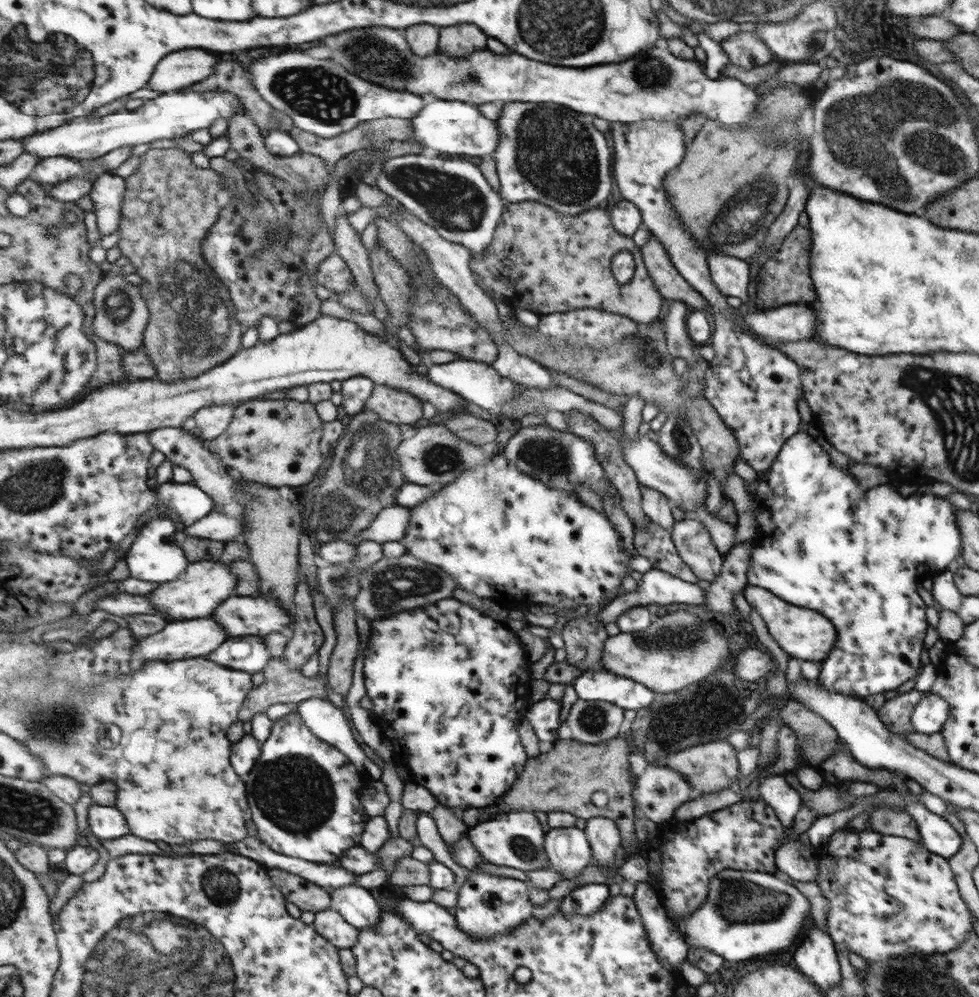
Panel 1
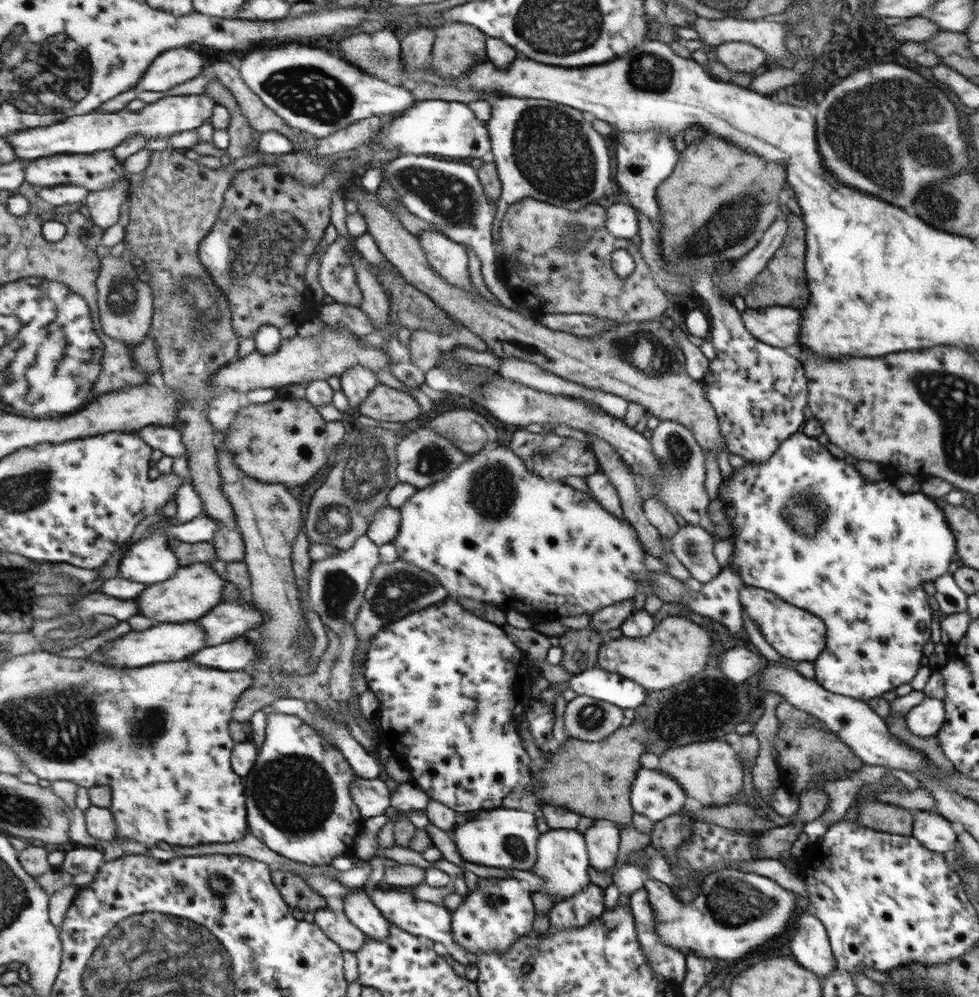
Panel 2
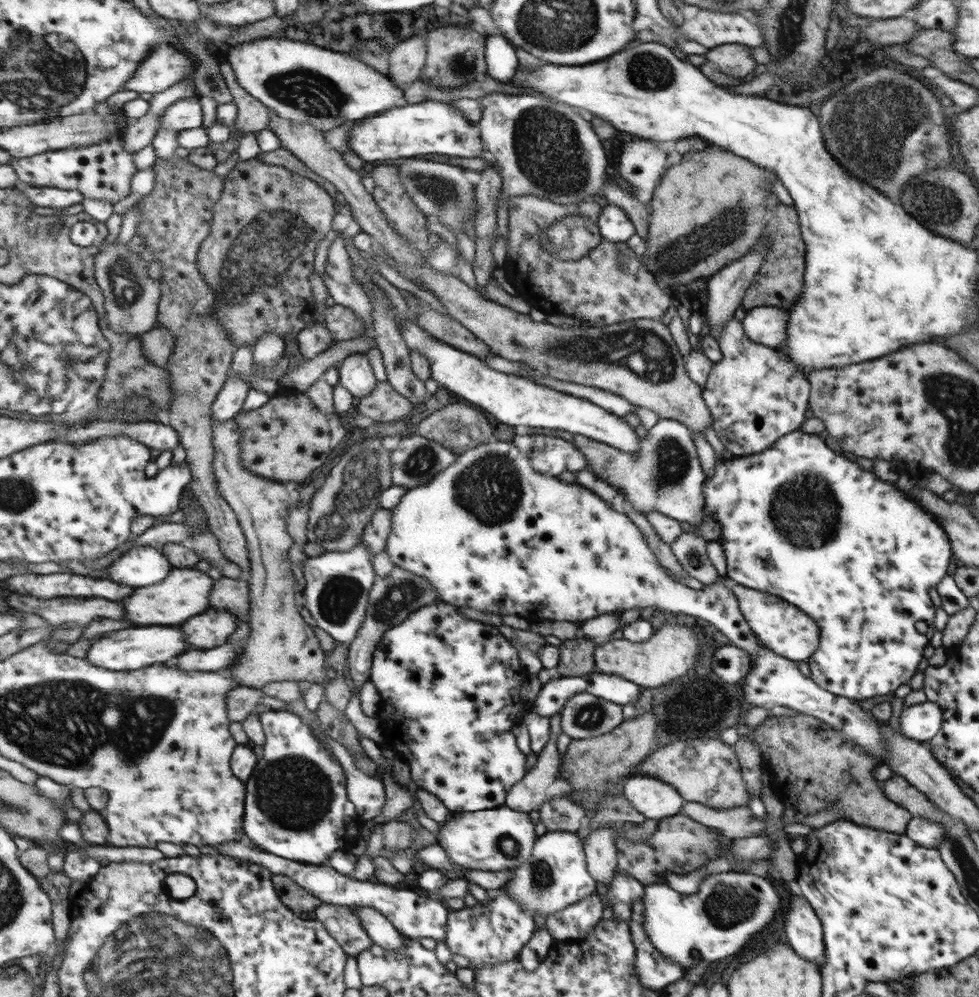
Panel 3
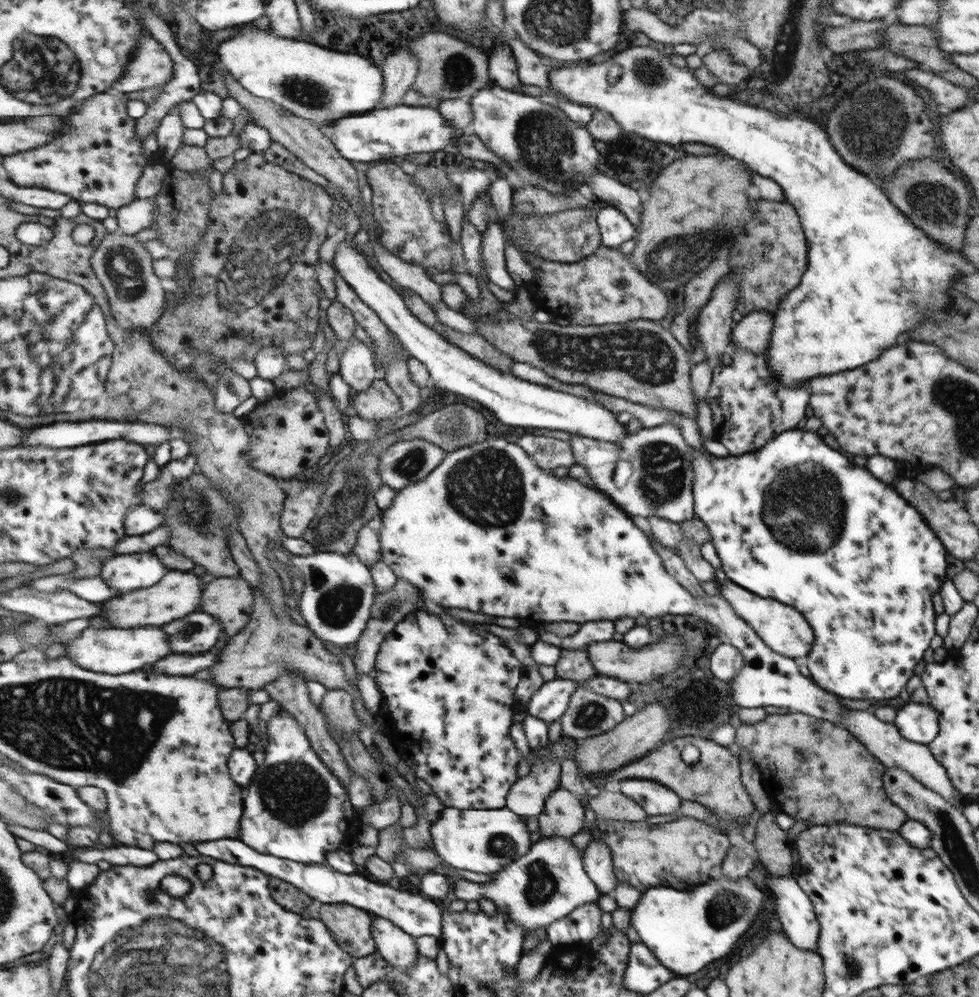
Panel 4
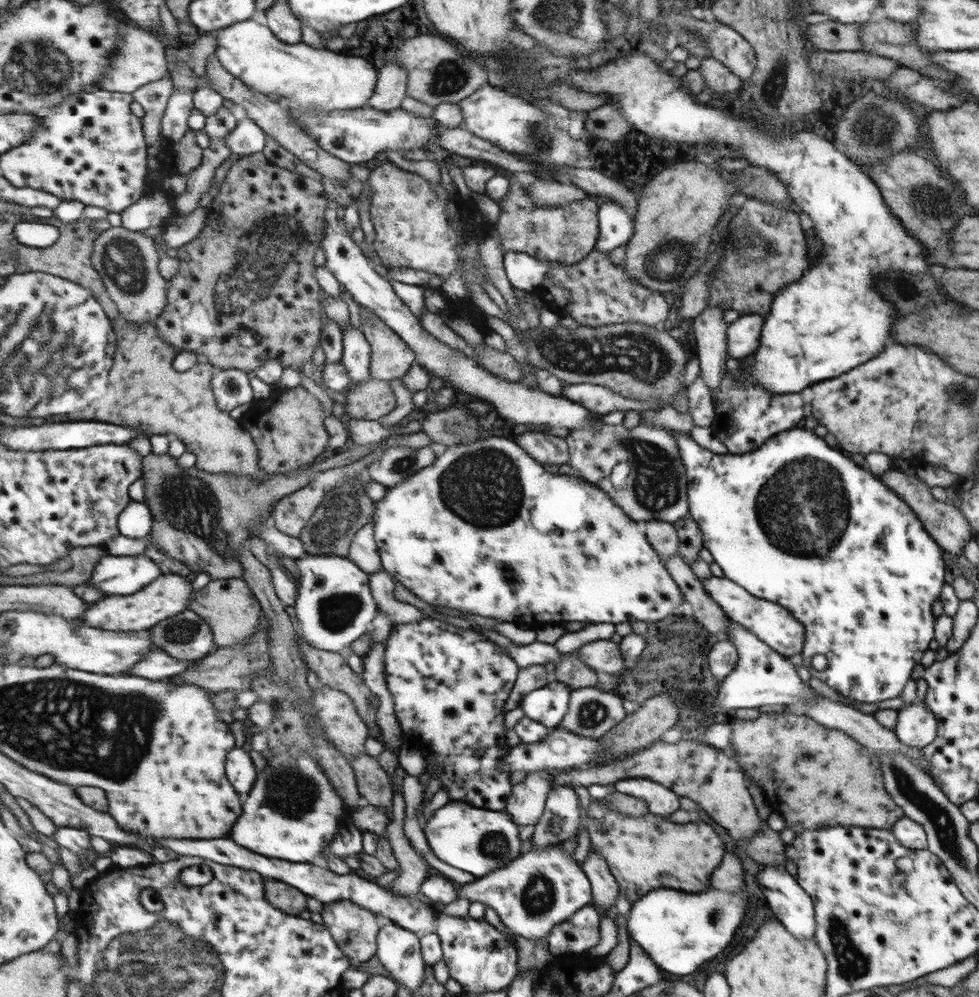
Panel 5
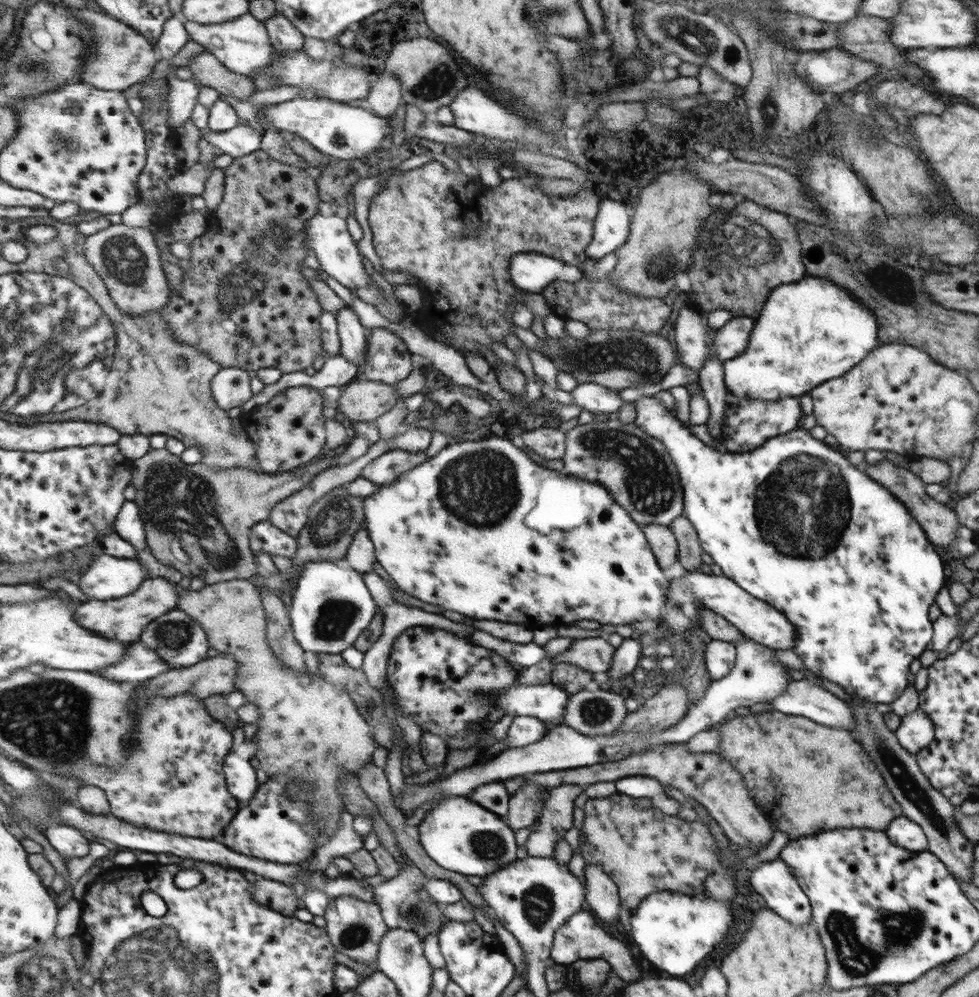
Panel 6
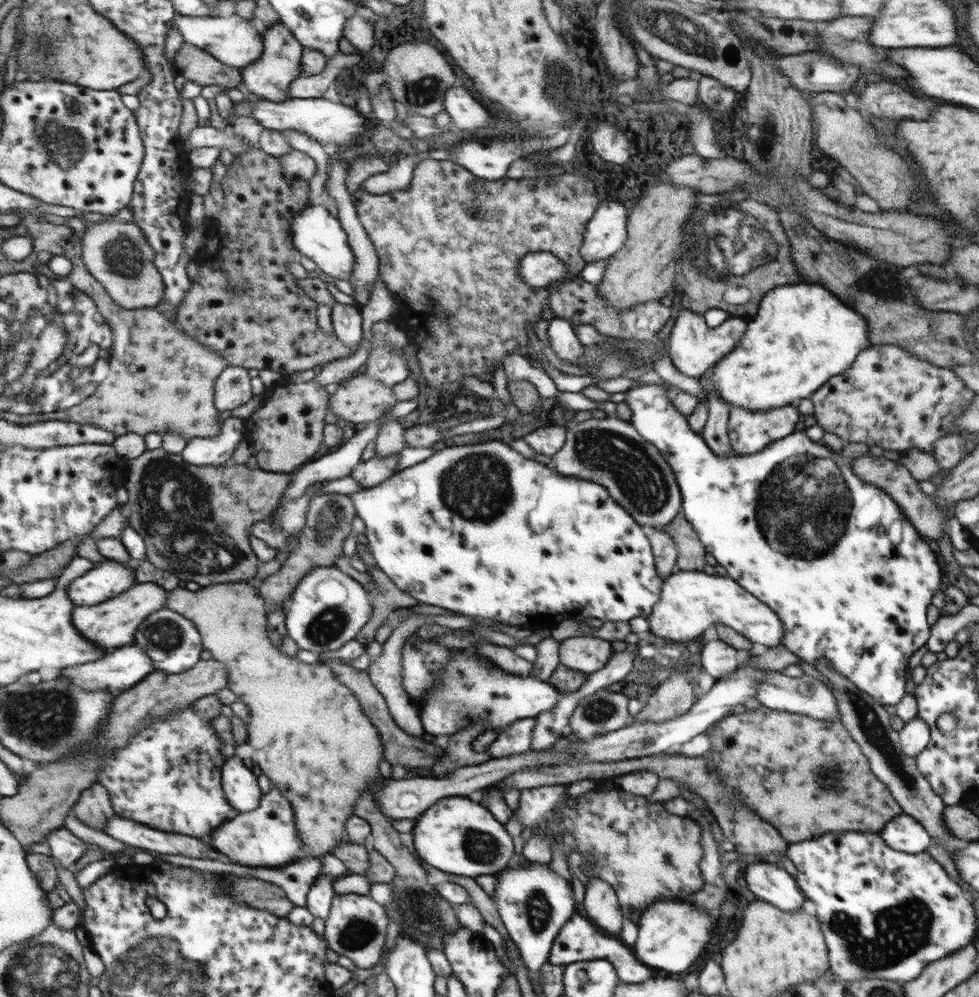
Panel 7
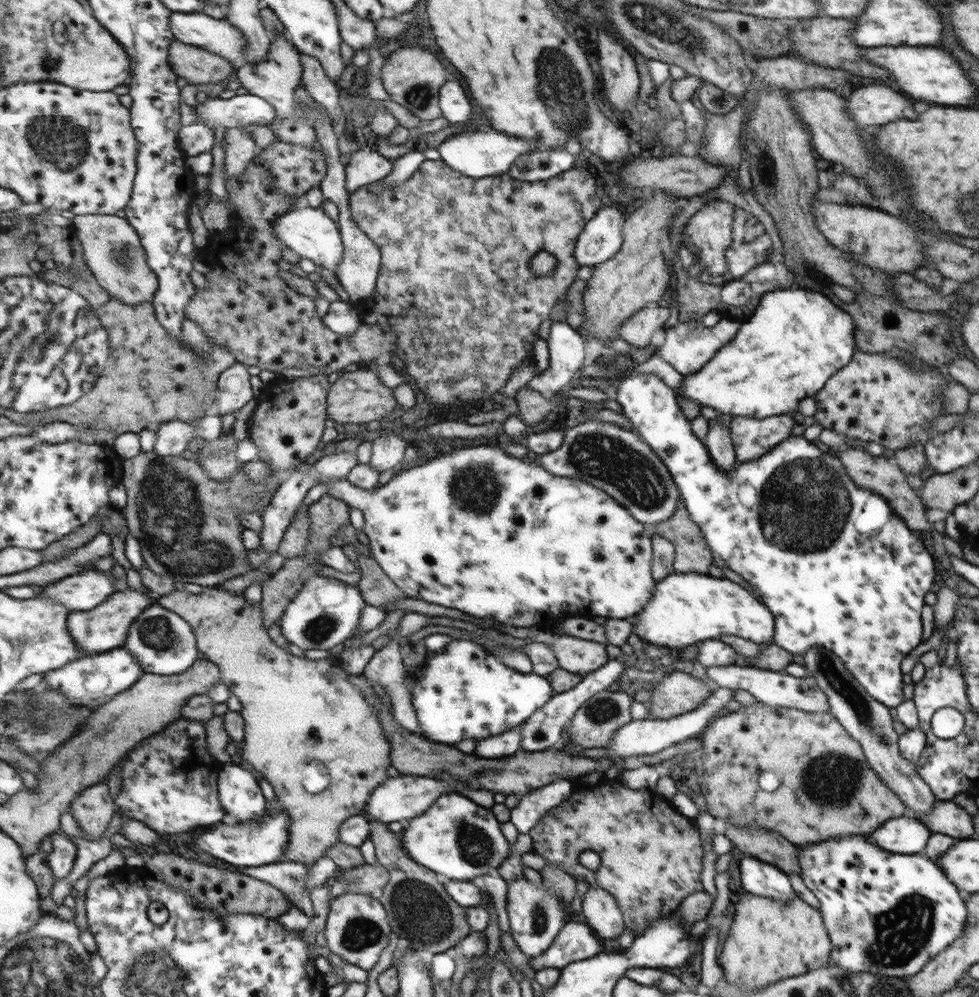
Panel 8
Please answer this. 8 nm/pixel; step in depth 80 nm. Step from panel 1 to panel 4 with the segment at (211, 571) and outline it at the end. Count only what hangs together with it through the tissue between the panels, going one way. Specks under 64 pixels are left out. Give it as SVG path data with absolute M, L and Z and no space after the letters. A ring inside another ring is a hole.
M173 569L163 578L163 584L155 584L155 588L143 588L131 592L123 592L121 598L112 598L104 603L103 617L111 628L143 628L161 627L189 616L201 610L202 595L206 584L199 577L189 571Z

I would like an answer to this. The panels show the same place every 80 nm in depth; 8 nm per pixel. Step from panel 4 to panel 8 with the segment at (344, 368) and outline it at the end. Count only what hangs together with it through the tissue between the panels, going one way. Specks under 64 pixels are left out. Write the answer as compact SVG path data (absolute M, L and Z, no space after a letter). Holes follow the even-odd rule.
M333 301L323 322L333 332L348 336L348 334L355 334L360 329L360 324L362 324L360 315L360 308L351 302Z

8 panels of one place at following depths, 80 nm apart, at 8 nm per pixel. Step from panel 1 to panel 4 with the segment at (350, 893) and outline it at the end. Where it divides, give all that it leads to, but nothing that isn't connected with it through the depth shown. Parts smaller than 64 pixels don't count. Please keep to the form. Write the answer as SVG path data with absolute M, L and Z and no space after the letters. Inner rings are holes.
M373 915L372 933L378 951L397 968L410 971L418 961L415 937L393 921Z

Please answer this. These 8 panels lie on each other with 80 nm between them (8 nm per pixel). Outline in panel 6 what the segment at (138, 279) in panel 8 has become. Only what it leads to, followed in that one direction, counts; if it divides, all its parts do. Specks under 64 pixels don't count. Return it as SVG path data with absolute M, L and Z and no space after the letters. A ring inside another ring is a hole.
M120 223L89 235L86 242L87 258L103 277L115 304L133 317L161 310L171 297L162 255L153 235L149 227L135 228Z

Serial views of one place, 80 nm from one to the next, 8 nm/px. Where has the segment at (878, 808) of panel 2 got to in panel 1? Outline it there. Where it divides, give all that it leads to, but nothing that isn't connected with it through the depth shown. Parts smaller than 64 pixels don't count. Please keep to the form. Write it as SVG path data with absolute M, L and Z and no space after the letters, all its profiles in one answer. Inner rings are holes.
M870 809L869 830L877 833L885 833L889 836L906 837L921 843L918 833L918 825L913 817L905 810L892 811L891 809Z

